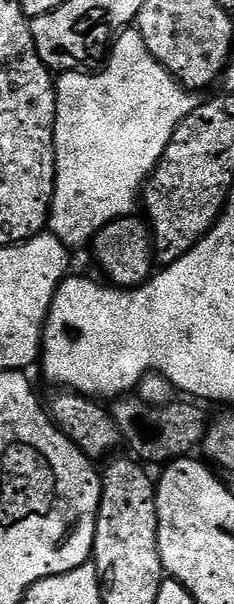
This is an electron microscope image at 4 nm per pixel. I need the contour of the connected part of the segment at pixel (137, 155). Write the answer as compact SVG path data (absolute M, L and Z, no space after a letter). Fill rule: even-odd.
M131 26L119 32L109 52L110 61L103 72L85 76L85 71L75 70L59 75L56 80L56 178L48 228L71 250L77 250L81 244L89 245L94 235L108 222L131 215L137 204L139 207L144 185L164 154L172 134L196 106L195 93L179 84L174 75L149 52L137 27Z

